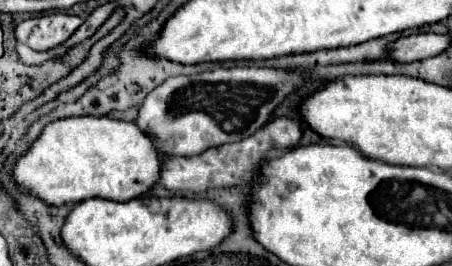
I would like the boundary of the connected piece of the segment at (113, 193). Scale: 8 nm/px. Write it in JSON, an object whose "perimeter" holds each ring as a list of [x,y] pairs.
{"perimeter":[[[74,116],[48,124],[16,168],[16,182],[48,204],[106,198],[126,202],[146,194],[158,180],[162,154],[136,122],[108,116]]]}

